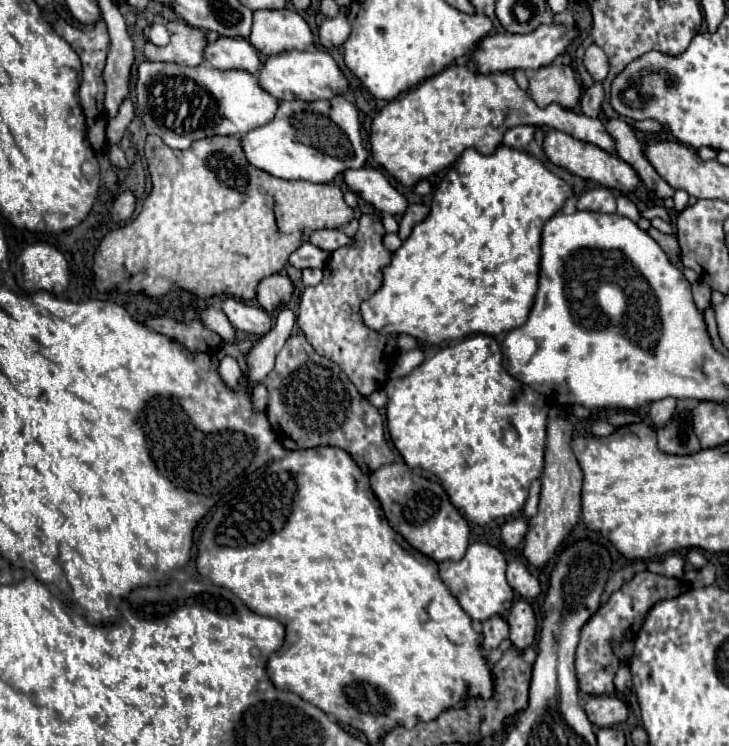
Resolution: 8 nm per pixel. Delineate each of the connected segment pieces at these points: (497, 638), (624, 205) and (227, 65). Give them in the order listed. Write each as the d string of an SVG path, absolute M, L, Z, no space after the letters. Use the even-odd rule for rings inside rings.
M496 616L482 624L482 650L496 648L502 640L508 638L508 624Z
M619 195L616 203L616 212L618 215L628 217L635 223L639 221L641 214L634 202L627 195Z
M218 38L206 46L206 62L218 70L248 70L256 74L260 70L260 58L256 48L242 38Z

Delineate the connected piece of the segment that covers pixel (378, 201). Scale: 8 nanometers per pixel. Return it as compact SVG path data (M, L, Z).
M346 170L344 180L352 188L352 192L356 192L364 202L372 204L380 212L402 216L408 208L408 200L388 182L388 178L380 170Z

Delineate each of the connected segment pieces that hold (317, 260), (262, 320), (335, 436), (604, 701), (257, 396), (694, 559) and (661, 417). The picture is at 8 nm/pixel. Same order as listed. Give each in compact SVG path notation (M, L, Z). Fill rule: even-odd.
M304 242L296 252L290 254L288 262L298 268L298 270L304 270L304 268L324 268L324 262L328 260L328 252Z
M232 296L222 300L222 312L228 316L228 320L236 326L236 330L252 334L252 336L264 336L270 332L272 322L266 310L260 310L260 306L236 300Z
M304 334L286 340L284 348L276 354L274 370L262 384L268 388L266 416L284 448L336 446L346 450L366 474L394 462L394 452L384 438L384 420L380 412L356 390L356 386L352 386L338 364L312 350Z
M592 696L584 704L584 712L586 712L588 720L592 724L596 724L598 728L610 728L628 718L626 704L612 696Z
M258 384L252 392L252 410L254 412L264 412L266 410L264 408L264 386L262 384Z
M690 550L688 552L688 556L686 556L686 562L690 564L690 566L694 566L696 570L702 570L704 566L706 566L706 556L702 554L702 552L698 552L698 550Z
M664 398L664 400L658 400L658 402L652 402L650 406L650 422L652 426L658 430L658 428L664 428L664 424L670 420L670 416L674 414L674 408L676 408L676 400L674 398Z

